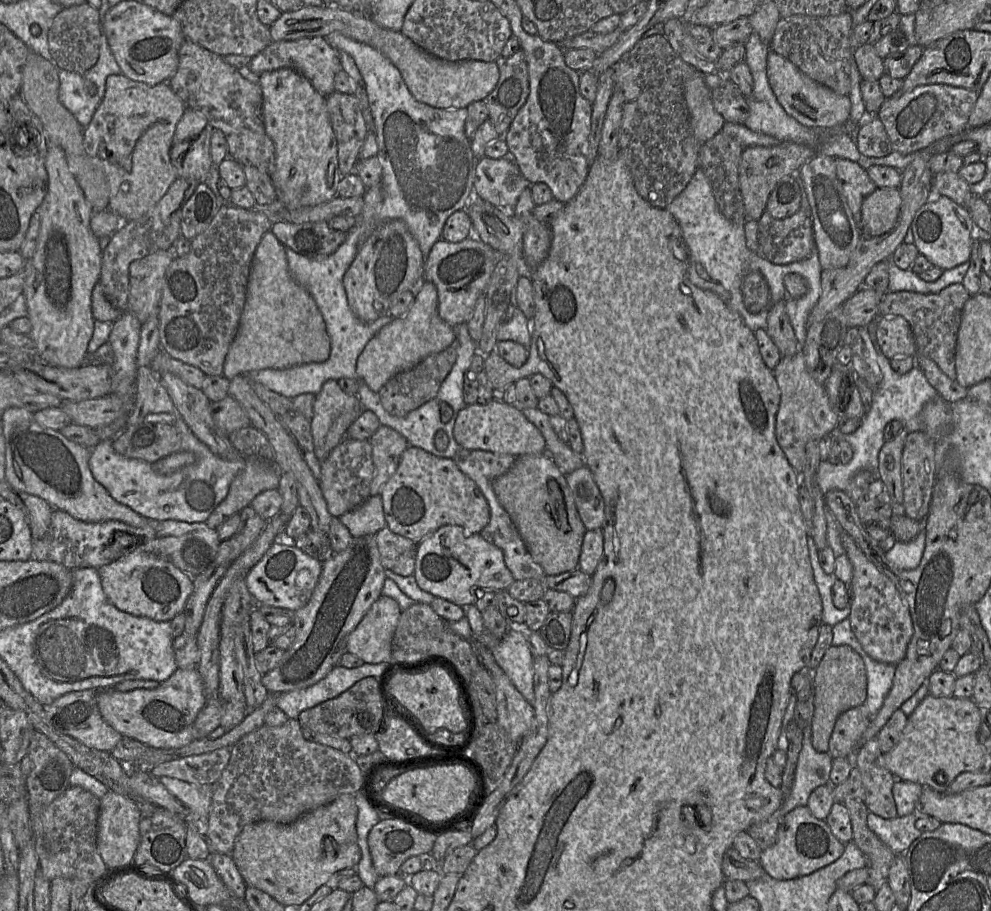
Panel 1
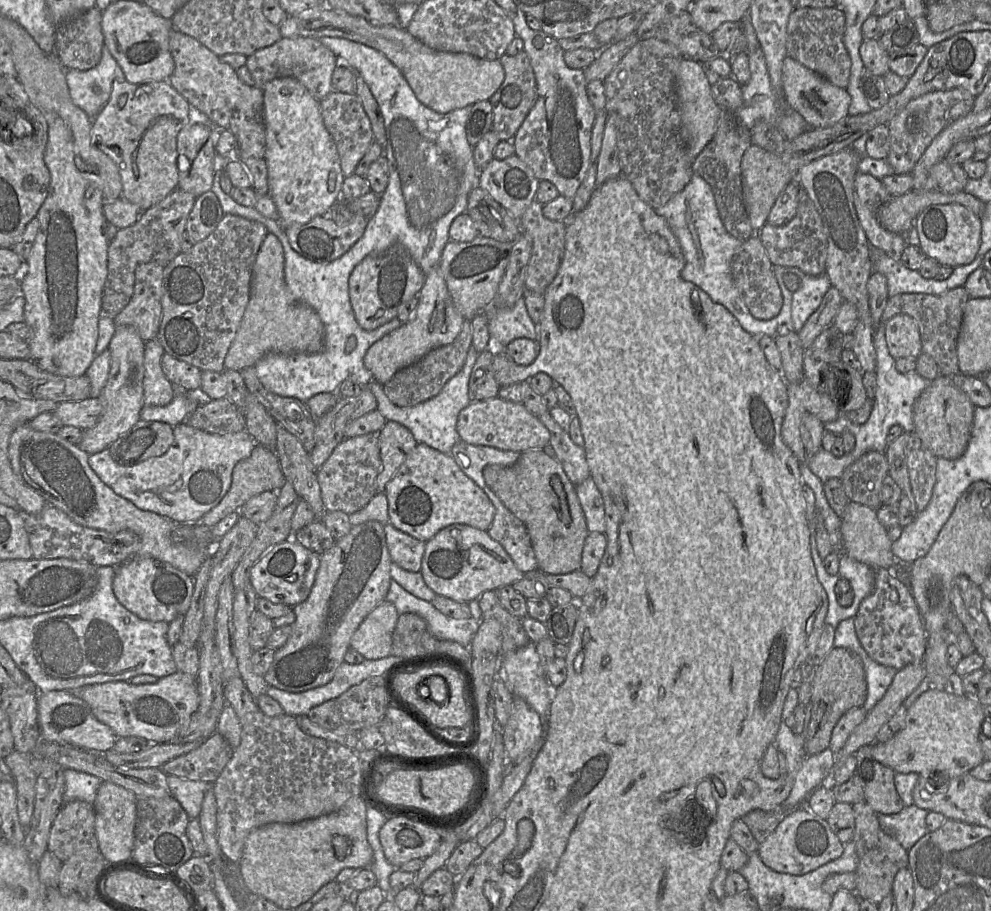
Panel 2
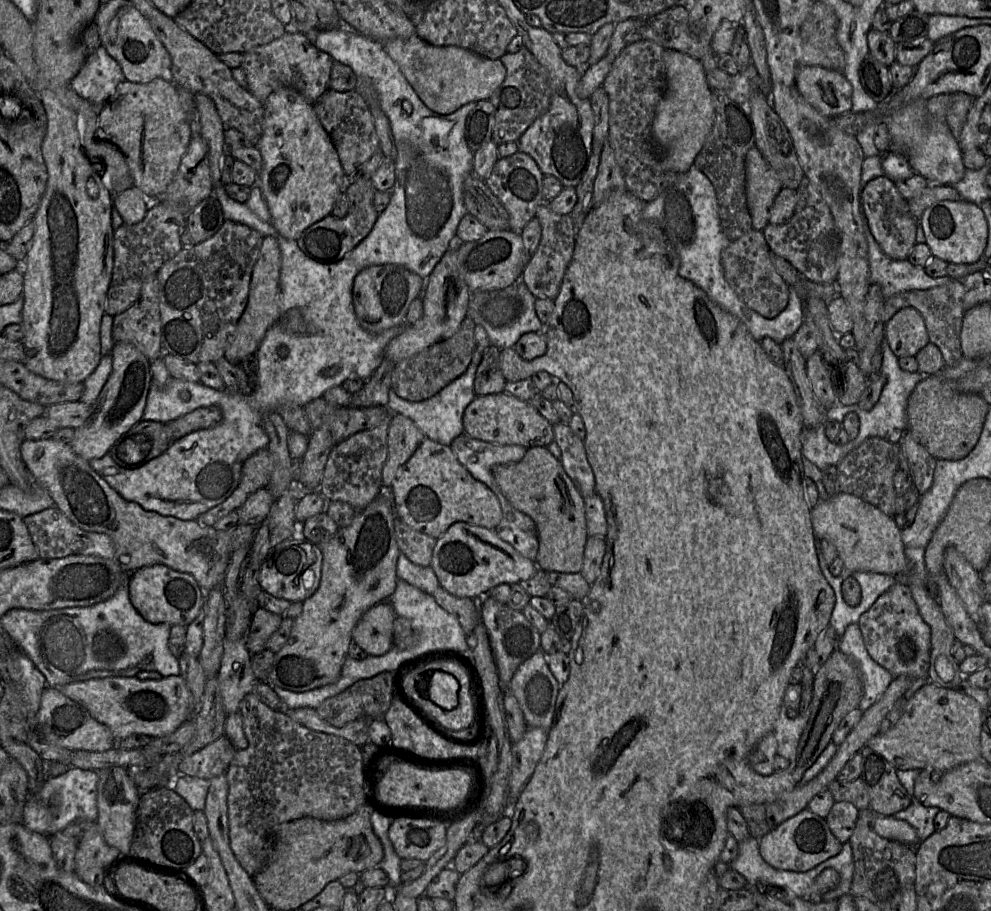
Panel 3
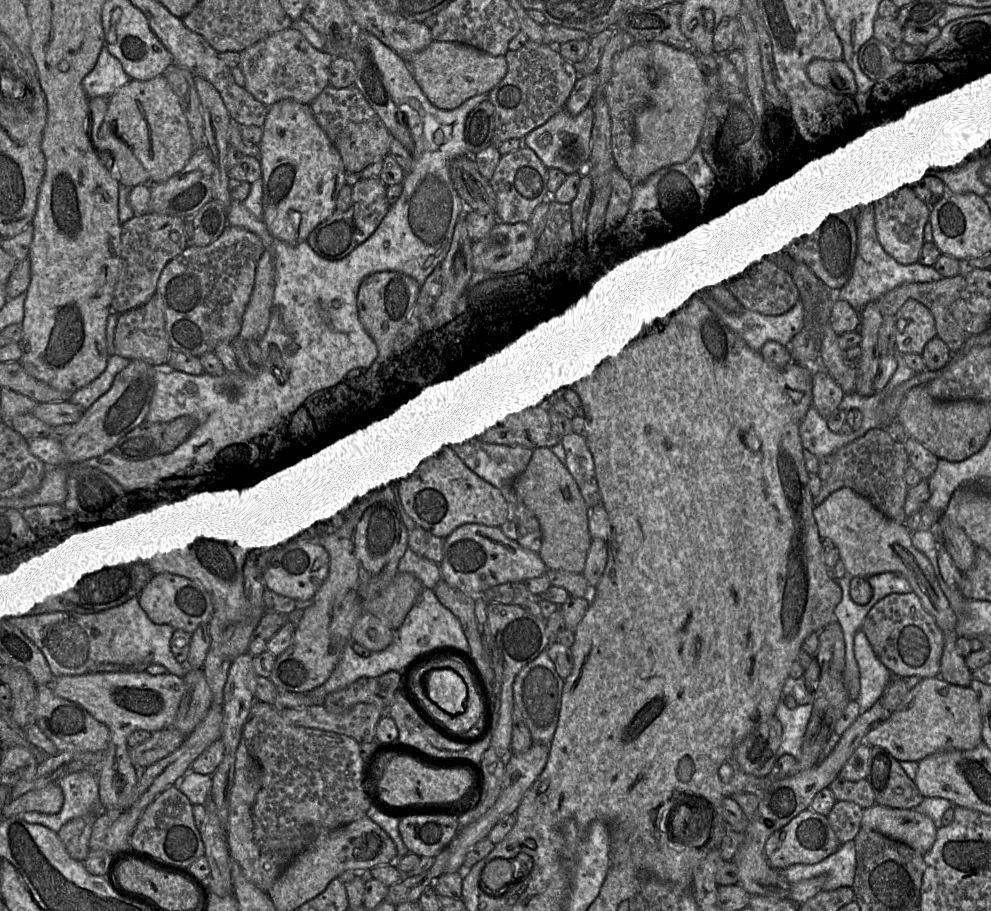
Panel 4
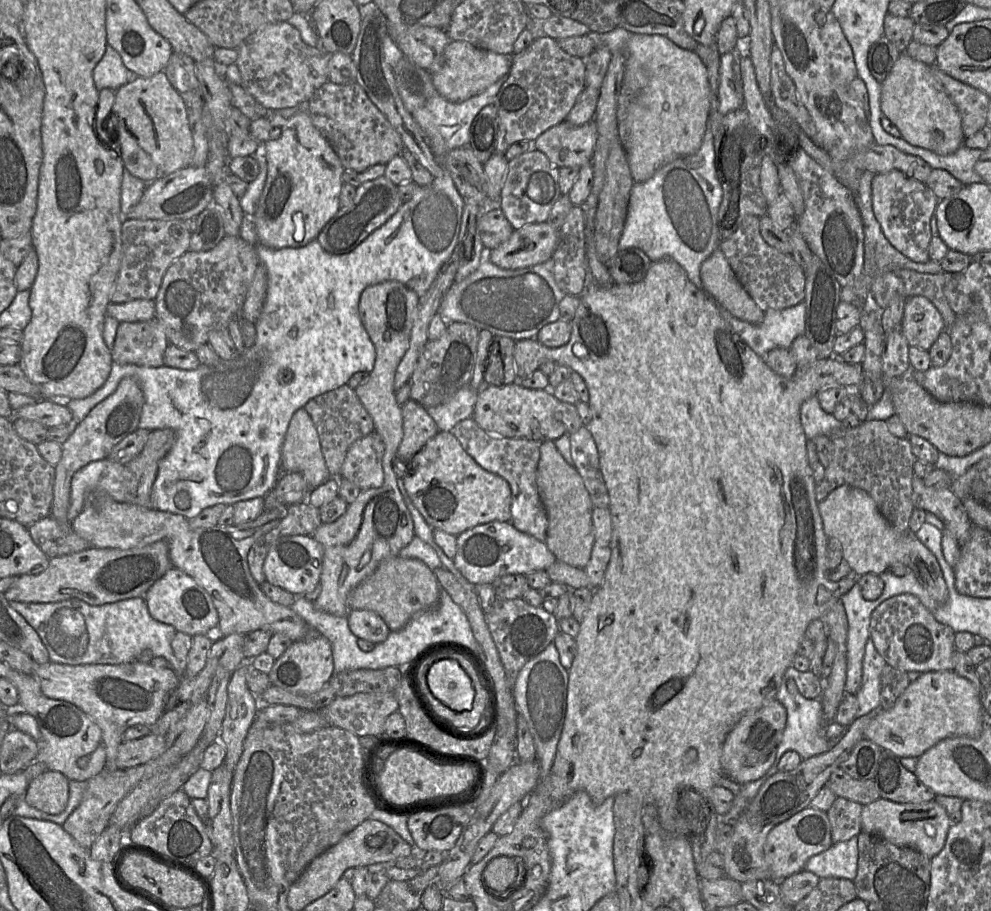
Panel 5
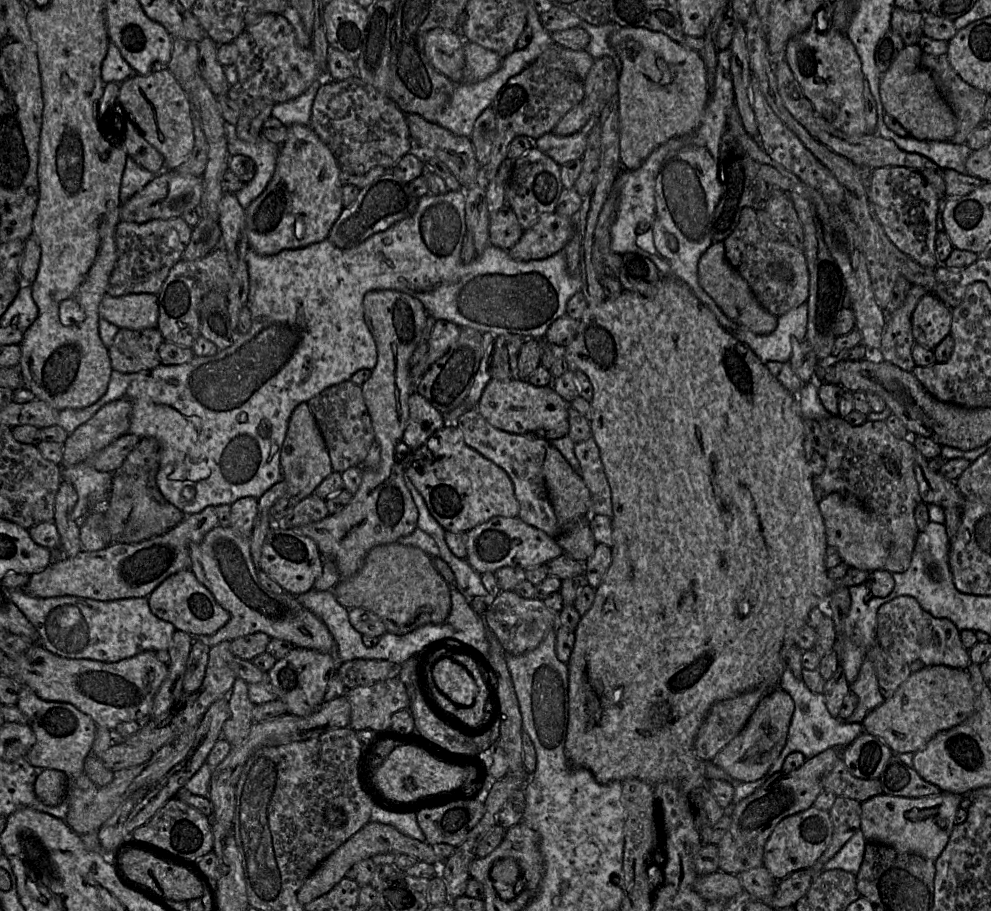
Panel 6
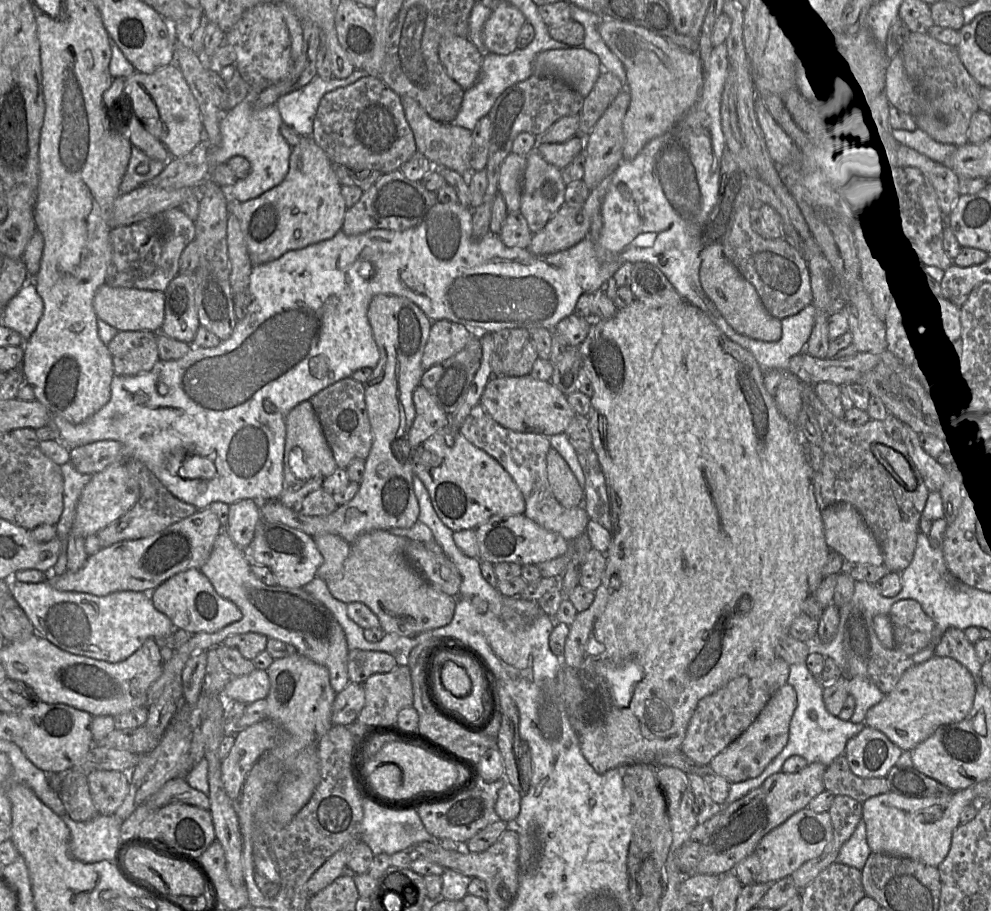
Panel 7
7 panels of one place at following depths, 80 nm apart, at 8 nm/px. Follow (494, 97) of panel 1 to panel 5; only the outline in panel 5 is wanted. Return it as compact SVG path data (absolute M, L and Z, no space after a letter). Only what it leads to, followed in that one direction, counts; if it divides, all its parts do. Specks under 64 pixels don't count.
M548 36L534 38L524 50L512 54L507 79L494 102L498 110L495 153L505 154L511 144L520 140L534 141L550 127L565 121L585 88L585 70L583 59L568 54Z

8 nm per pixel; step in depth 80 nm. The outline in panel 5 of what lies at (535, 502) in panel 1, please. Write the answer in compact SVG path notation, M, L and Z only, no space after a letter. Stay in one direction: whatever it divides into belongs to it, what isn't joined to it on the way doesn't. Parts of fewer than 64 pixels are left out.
M550 440L542 442L540 446L537 486L548 517L547 547L557 560L584 569L595 543L592 525L594 507L580 474L573 465L566 462L555 443Z

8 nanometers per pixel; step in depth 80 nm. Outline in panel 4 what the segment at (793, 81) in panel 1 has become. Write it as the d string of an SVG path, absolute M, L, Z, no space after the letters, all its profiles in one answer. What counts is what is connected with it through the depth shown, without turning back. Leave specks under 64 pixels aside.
M813 60L806 69L809 79L816 85L851 98L855 102L857 85L851 69L843 61Z

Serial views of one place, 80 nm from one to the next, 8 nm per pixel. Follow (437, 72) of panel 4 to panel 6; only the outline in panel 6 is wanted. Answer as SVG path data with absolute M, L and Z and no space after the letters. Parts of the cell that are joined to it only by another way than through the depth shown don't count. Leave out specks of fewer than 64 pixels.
M473 42L464 43L465 68L461 83L476 83L486 79L502 65L503 58L495 51Z

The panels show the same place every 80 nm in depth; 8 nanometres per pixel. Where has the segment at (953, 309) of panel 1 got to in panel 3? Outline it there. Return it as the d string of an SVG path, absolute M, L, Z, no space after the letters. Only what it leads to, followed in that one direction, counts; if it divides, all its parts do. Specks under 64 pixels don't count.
M953 279L950 282L926 290L908 290L897 293L885 299L883 309L883 322L888 320L899 310L913 307L922 315L929 342L935 344L941 351L945 366L957 364L963 357L961 351L961 330L964 316L963 299L965 288L963 279Z

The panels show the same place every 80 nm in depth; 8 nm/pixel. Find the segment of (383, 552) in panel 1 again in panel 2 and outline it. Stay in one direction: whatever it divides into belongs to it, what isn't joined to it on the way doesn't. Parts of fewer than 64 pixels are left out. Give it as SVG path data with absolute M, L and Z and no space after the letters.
M389 522L384 525L384 531L392 562L407 571L419 572L426 542L398 530Z

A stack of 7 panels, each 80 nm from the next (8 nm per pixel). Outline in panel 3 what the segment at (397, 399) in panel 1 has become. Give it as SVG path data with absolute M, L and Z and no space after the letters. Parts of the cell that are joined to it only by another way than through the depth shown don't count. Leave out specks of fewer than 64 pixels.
M465 317L452 337L397 363L392 372L391 390L398 397L411 402L423 401L439 393L467 370L474 351L475 326L472 319Z

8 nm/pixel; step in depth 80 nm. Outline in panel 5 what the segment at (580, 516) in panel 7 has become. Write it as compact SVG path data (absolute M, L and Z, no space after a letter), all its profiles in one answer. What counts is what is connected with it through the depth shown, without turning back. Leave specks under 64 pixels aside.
M472 418L457 423L450 431L463 449L485 470L501 476L511 489L510 522L519 531L545 542L548 517L537 486L537 467L542 442L524 438L507 438L482 429Z

